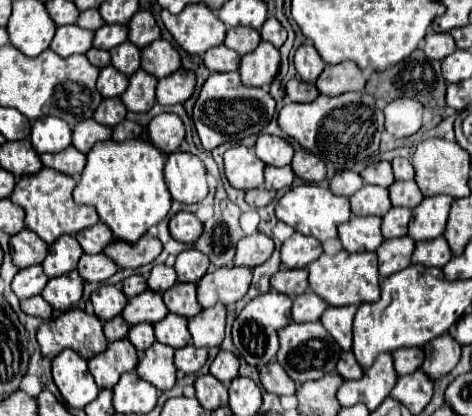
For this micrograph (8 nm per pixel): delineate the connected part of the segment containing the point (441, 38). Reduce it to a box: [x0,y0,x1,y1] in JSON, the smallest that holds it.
[425,33,455,59]

